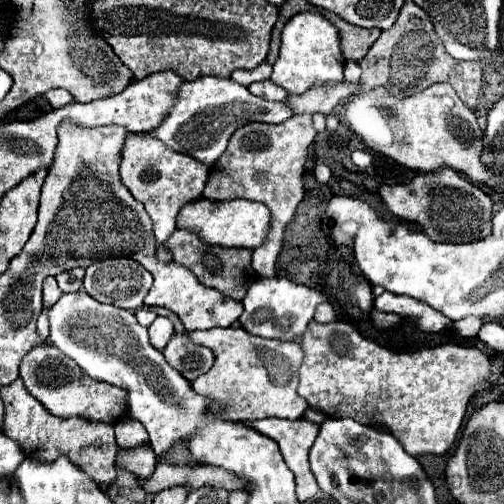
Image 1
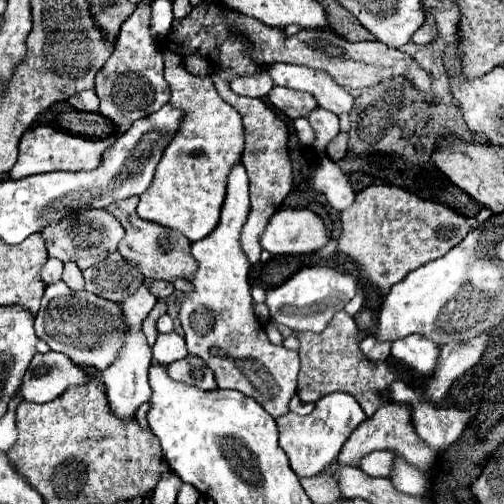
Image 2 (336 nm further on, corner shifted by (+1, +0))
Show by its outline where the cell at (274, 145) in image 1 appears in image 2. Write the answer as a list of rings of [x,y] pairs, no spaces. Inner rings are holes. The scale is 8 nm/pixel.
[[[213,73],[213,81],[215,81],[219,95],[225,101],[229,101],[233,107],[239,109],[239,113],[243,117],[243,125],[245,125],[245,153],[241,157],[241,163],[247,169],[247,177],[249,177],[251,223],[245,223],[245,247],[243,247],[243,251],[251,263],[257,263],[259,255],[263,251],[259,245],[259,237],[261,237],[263,229],[267,227],[269,217],[281,207],[283,199],[287,197],[287,193],[291,191],[291,185],[293,185],[291,159],[287,153],[287,125],[261,99],[241,97],[241,95],[233,93],[229,83],[221,81],[221,77],[217,77],[217,73]]]

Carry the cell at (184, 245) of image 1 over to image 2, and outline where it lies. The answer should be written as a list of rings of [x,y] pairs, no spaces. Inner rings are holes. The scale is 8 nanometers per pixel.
[[[127,197],[123,201],[115,201],[109,207],[105,207],[111,215],[115,215],[119,219],[119,223],[125,229],[125,237],[119,243],[119,253],[125,259],[137,263],[141,273],[151,281],[155,281],[155,279],[173,281],[175,277],[189,279],[195,273],[195,265],[197,265],[197,261],[193,261],[193,257],[189,253],[189,249],[191,249],[189,239],[169,227],[163,227],[159,223],[137,217],[137,211],[135,211],[137,203],[139,203],[139,197]]]

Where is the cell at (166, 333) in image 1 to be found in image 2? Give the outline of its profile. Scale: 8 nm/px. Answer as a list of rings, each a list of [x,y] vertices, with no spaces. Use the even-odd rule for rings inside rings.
[[[167,333],[167,335],[159,335],[155,345],[153,345],[153,359],[159,363],[165,363],[165,367],[173,361],[185,359],[187,357],[187,347],[185,347],[185,339],[177,333]]]

